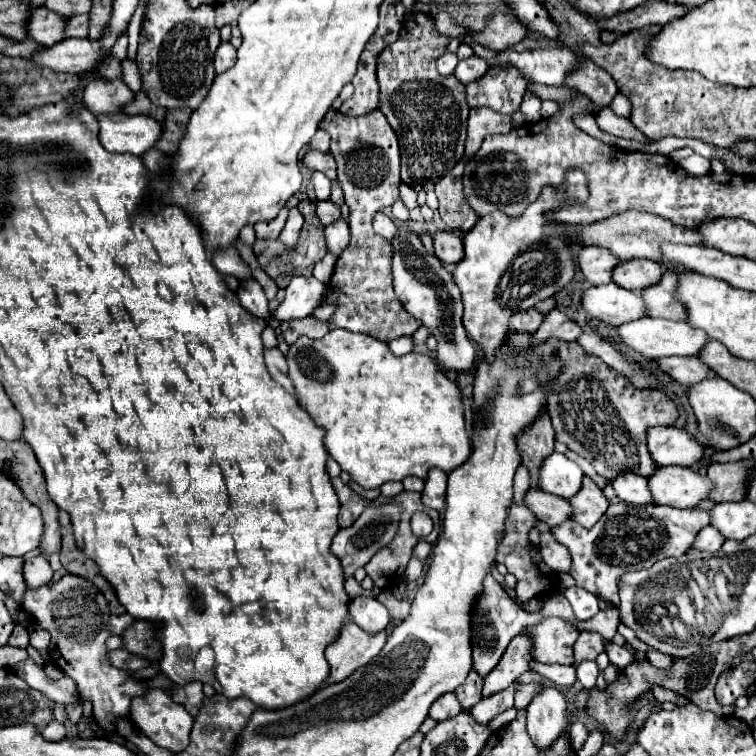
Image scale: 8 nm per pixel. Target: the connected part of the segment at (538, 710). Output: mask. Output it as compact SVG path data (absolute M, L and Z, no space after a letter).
M546 686L526 708L528 734L538 750L550 748L568 726L568 706L560 690Z

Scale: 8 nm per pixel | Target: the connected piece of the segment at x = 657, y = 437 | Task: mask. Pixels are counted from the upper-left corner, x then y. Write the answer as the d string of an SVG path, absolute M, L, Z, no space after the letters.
M682 428L648 430L648 450L658 466L694 466L704 460L706 446Z

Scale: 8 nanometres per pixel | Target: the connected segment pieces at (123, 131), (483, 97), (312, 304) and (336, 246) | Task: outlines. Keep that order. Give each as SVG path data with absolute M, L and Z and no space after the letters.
M98 116L100 122L100 142L110 152L136 154L148 152L162 134L162 124L150 116Z
M492 64L480 82L468 84L468 104L470 108L488 106L500 114L512 114L520 108L522 96L530 80L518 72L514 66Z
M314 276L294 278L286 288L286 300L276 310L276 320L310 316L320 306L324 290L326 286Z
M340 218L340 220L332 222L332 224L328 224L324 232L326 232L326 250L328 250L328 254L338 258L344 252L344 248L348 246L348 240L350 240L346 220Z

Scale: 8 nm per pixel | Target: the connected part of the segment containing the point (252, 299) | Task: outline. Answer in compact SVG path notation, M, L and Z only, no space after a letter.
M244 280L242 288L236 292L240 298L240 304L256 318L260 320L268 320L272 316L270 308L268 308L268 300L264 296L262 286L256 280Z

